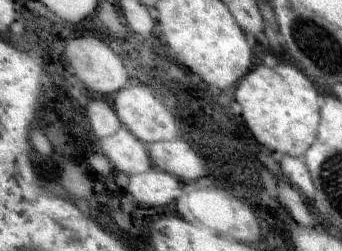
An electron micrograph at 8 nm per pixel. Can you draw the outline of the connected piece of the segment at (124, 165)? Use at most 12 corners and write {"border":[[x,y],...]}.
{"border":[[124,126],[100,140],[112,166],[128,176],[150,170],[145,146]]}

